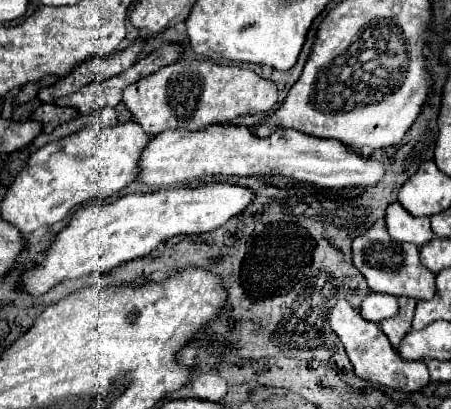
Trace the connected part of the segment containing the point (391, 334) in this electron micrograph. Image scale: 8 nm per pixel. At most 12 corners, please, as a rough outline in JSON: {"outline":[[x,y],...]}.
{"outline":[[399,300],[399,314],[381,322],[397,350],[411,330],[415,300]]}

